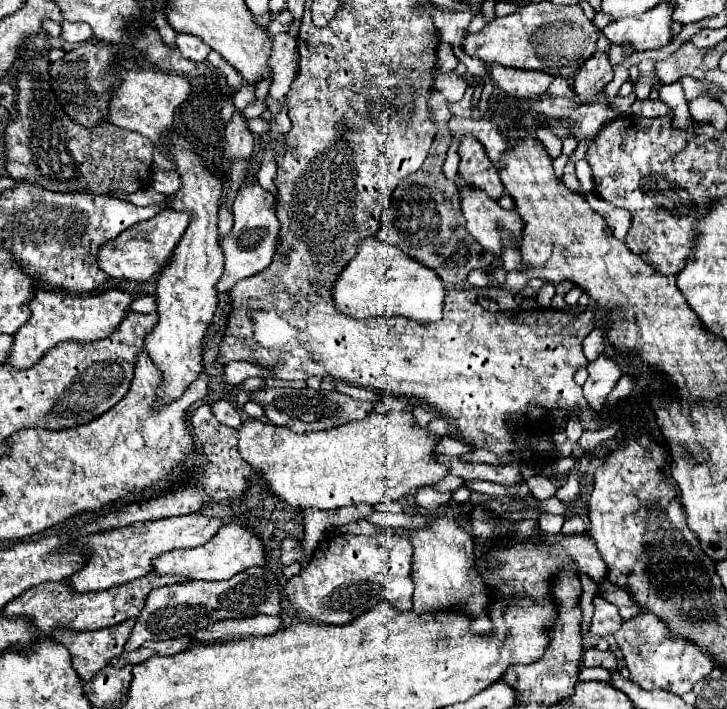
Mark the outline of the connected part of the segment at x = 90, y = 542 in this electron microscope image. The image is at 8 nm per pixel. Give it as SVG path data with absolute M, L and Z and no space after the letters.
M192 513L192 515L136 523L124 529L112 529L112 531L84 537L80 545L86 547L88 551L88 563L70 577L70 585L80 593L102 591L102 589L110 589L116 585L124 585L128 581L134 581L138 577L152 573L154 569L152 561L162 553L168 553L174 549L200 547L208 543L222 525L224 521L218 517L206 517L202 513Z

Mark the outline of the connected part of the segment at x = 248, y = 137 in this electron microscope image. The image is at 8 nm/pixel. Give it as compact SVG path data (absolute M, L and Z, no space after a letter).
M234 111L230 123L226 125L226 157L228 159L244 159L250 157L254 149L254 135L246 125L246 117L240 111Z

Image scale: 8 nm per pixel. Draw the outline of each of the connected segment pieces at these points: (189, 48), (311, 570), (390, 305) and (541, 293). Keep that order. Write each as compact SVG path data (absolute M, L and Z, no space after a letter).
M184 33L176 35L176 47L180 49L182 57L190 61L206 61L210 53L210 47L204 41L200 41L194 35L184 35Z
M376 533L376 535L328 535L318 545L318 549L314 551L308 565L286 583L284 591L286 591L290 605L298 611L298 615L302 615L310 621L318 621L318 623L344 625L344 623L350 623L352 619L360 617L368 609L376 607L380 601L390 601L400 611L412 609L414 583L412 583L410 571L412 571L412 545L410 545L408 537L386 535L386 533Z
M368 237L358 245L356 257L346 265L334 285L336 307L354 317L408 317L422 323L440 321L444 307L444 283L432 269L420 265L412 257L406 257L394 245L386 245L376 237Z
M544 283L544 285L536 291L536 303L538 303L542 309L548 309L548 307L550 307L552 297L554 297L554 285L552 285L552 283Z

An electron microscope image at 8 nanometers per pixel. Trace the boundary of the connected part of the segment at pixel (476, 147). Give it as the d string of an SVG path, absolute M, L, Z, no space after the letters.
M472 135L462 137L460 141L460 167L458 173L474 187L488 193L492 199L500 199L504 193L504 185L500 181L498 169L492 165L484 145Z

